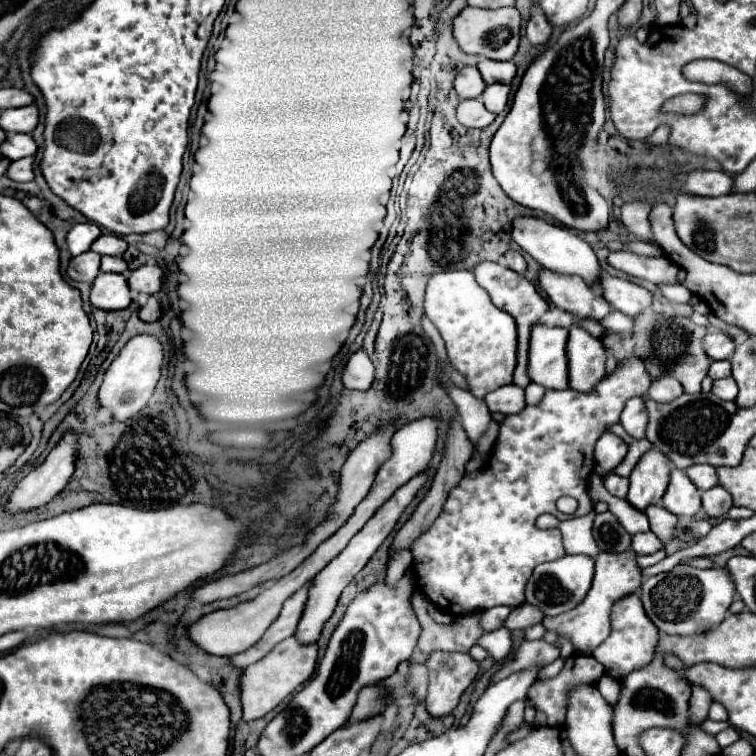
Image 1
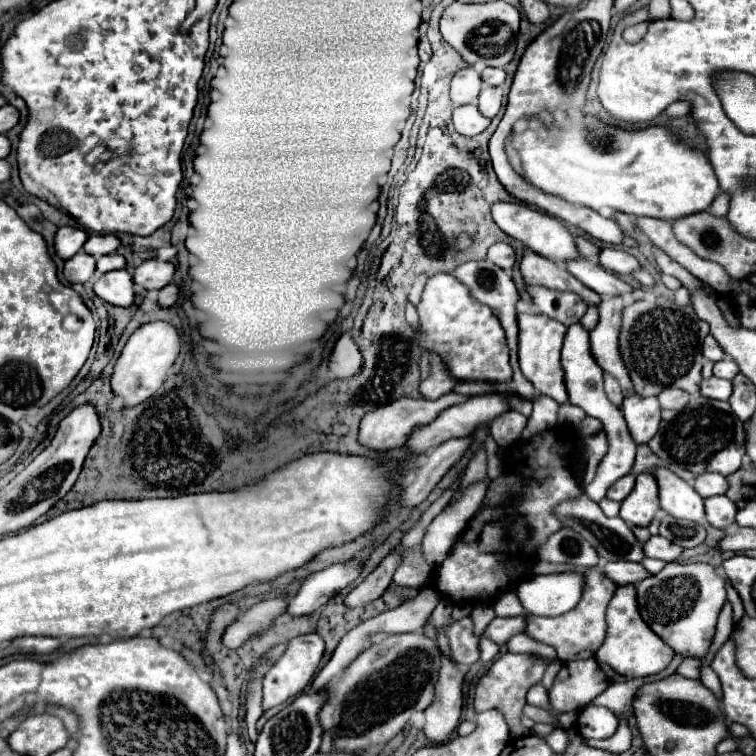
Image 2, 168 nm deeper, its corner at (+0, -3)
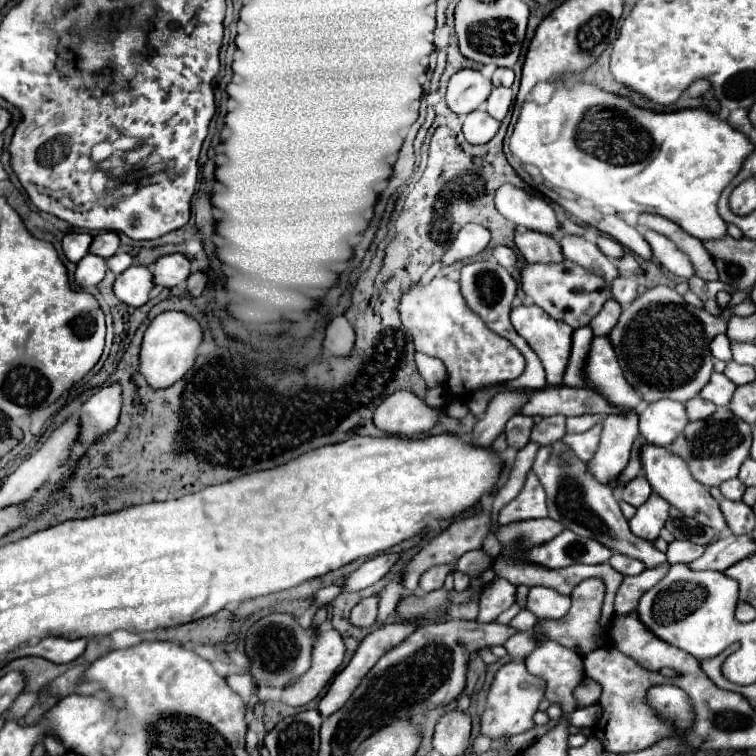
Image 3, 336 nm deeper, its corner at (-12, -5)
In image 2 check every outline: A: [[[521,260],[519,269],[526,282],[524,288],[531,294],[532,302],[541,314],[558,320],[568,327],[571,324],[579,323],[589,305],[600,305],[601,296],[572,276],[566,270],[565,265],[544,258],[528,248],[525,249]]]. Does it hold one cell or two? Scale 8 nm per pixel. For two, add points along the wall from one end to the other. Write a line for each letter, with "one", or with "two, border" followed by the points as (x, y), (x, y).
A: two, border (526, 283), (541, 284), (553, 289), (573, 291), (588, 305)

